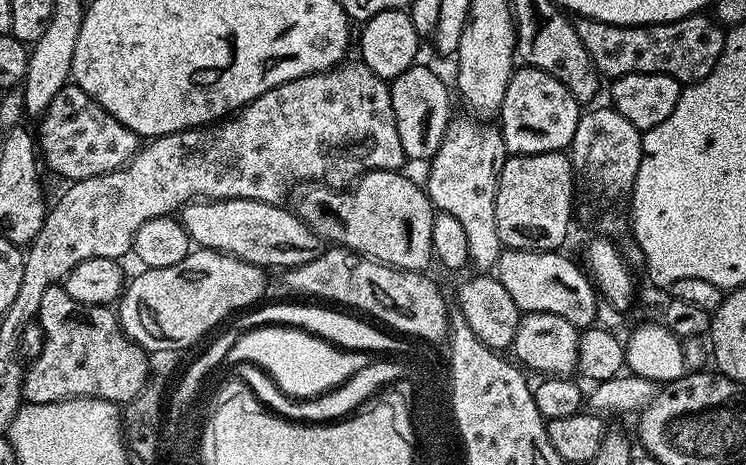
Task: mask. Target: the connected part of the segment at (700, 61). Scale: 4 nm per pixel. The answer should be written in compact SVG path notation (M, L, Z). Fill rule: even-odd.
M708 14L687 16L665 24L643 26L603 24L597 20L583 18L577 19L575 25L578 38L582 38L601 77L615 78L635 72L666 74L679 80L684 86L698 83L714 70L724 49L726 35L725 29Z

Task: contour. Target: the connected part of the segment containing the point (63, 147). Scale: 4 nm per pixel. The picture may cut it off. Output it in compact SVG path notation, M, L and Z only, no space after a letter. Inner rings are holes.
M74 82L67 83L58 94L54 95L54 100L39 117L38 123L40 123L38 150L42 155L43 163L45 165L48 163L58 175L65 176L65 181L68 182L94 178L98 174L123 168L142 147L141 137L137 136L134 130L122 126L122 122L118 122L114 114L102 110L102 106L98 106L98 102L94 102L94 98L90 98L90 94L86 94Z

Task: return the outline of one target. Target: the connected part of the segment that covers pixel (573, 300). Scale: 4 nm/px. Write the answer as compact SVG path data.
M504 248L494 272L502 286L506 286L510 298L514 298L521 313L558 314L558 318L566 318L570 326L585 330L597 323L598 293L585 269L579 263L576 265L570 257L563 256L564 254L560 250L531 252L521 248Z

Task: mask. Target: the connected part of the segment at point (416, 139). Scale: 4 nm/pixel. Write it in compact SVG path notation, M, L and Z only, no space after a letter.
M417 62L412 65L412 67L408 68L402 74L398 74L391 80L390 82L390 91L392 94L392 105L394 106L394 122L398 126L398 138L402 141L402 150L404 151L405 157L409 161L412 160L424 160L423 162L431 162L436 154L438 154L438 148L442 146L442 140L446 138L446 130L448 129L448 125L452 123L454 119L454 113L452 113L452 96L453 93L450 91L448 93L448 88L444 85L444 80L439 76L438 73L435 72L432 68L427 68L423 62Z

